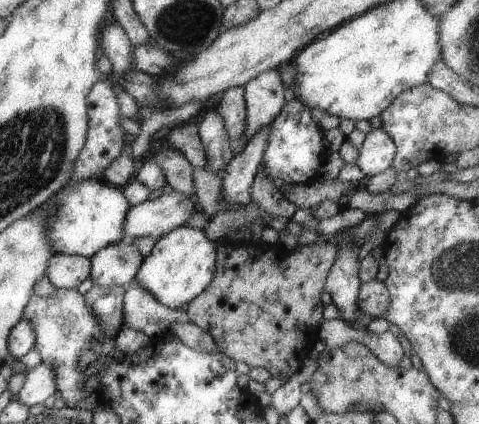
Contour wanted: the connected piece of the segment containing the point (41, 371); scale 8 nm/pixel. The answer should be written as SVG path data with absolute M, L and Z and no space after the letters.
M41 362L26 373L24 385L17 397L22 404L29 407L44 402L47 397L55 393L57 391L53 368L45 362Z

